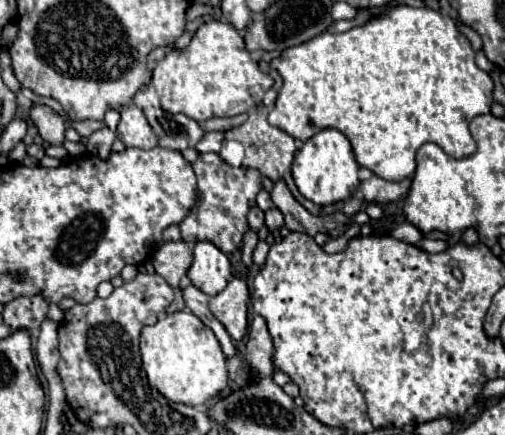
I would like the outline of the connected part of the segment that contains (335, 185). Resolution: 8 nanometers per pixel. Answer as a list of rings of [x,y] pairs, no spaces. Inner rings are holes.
[[[321,130],[311,140],[307,140],[305,146],[297,152],[291,170],[299,192],[319,206],[347,200],[359,186],[359,164],[349,140],[339,130]]]

